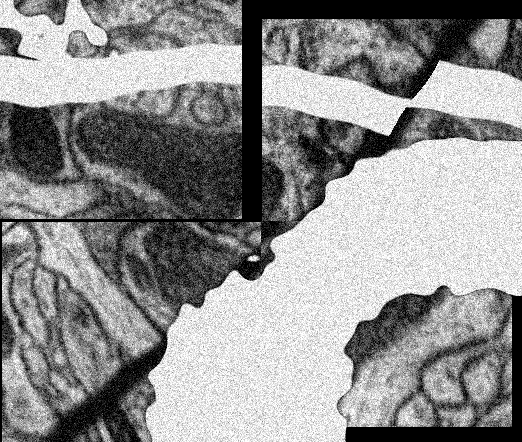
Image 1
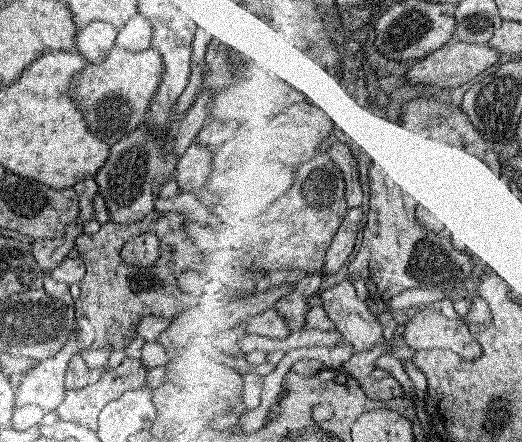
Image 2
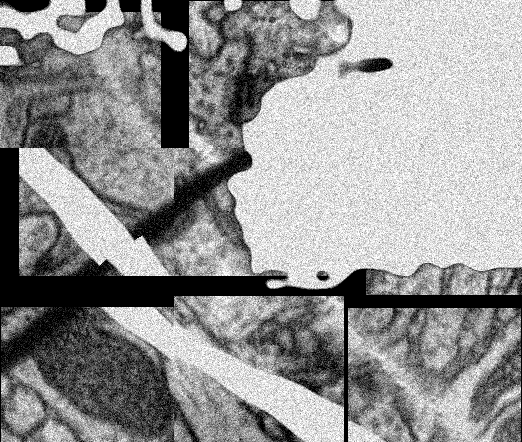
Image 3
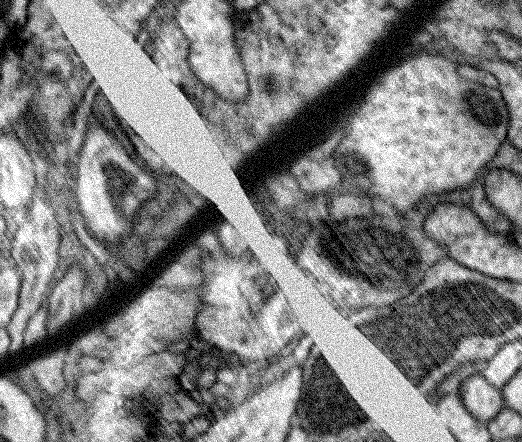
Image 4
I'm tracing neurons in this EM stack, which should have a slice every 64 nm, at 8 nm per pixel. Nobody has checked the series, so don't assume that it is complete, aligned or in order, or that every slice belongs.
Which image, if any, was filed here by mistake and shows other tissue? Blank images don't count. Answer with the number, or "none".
2

